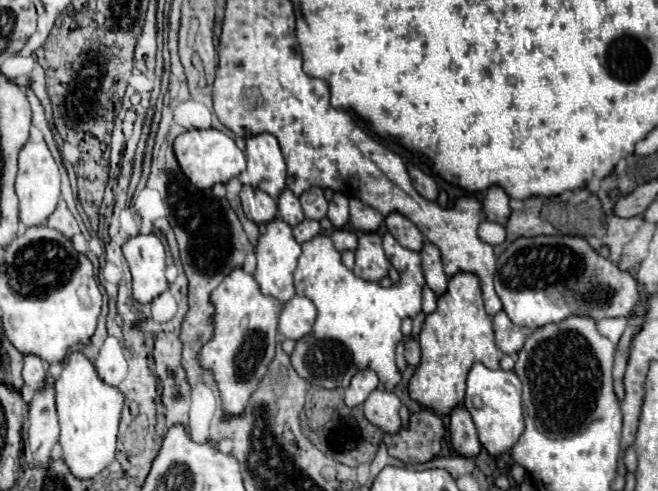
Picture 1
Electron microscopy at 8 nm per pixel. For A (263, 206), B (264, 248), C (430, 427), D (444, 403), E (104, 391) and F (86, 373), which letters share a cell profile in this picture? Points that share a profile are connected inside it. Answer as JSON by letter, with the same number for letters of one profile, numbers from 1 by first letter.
{"A":1,"B":2,"C":3,"D":4,"E":5,"F":5}

